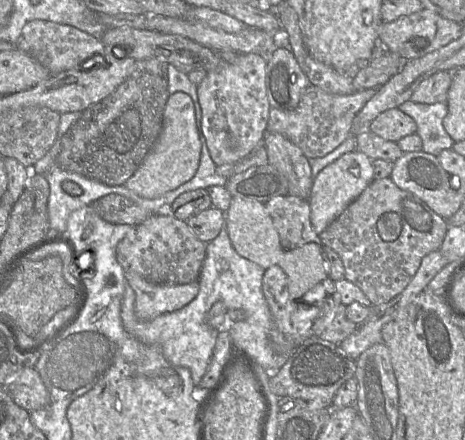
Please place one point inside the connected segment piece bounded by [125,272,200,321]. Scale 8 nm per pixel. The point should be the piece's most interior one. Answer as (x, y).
(151, 300)

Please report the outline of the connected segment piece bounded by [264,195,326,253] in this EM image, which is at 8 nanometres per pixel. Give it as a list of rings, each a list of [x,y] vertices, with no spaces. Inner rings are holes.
[[[285,195],[274,197],[264,205],[284,249],[292,250],[307,243],[315,243],[324,253],[325,245],[313,230],[310,221],[309,200]]]

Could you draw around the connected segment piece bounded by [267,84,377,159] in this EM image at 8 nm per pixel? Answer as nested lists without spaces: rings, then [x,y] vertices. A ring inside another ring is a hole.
[[[311,84],[304,89],[294,110],[270,108],[267,132],[282,134],[299,147],[308,159],[324,157],[350,135],[355,116],[376,92],[377,89],[366,89],[349,95],[335,95]]]

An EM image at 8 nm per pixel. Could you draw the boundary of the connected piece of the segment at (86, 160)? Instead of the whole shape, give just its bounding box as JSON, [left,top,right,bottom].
[57,58,170,186]

